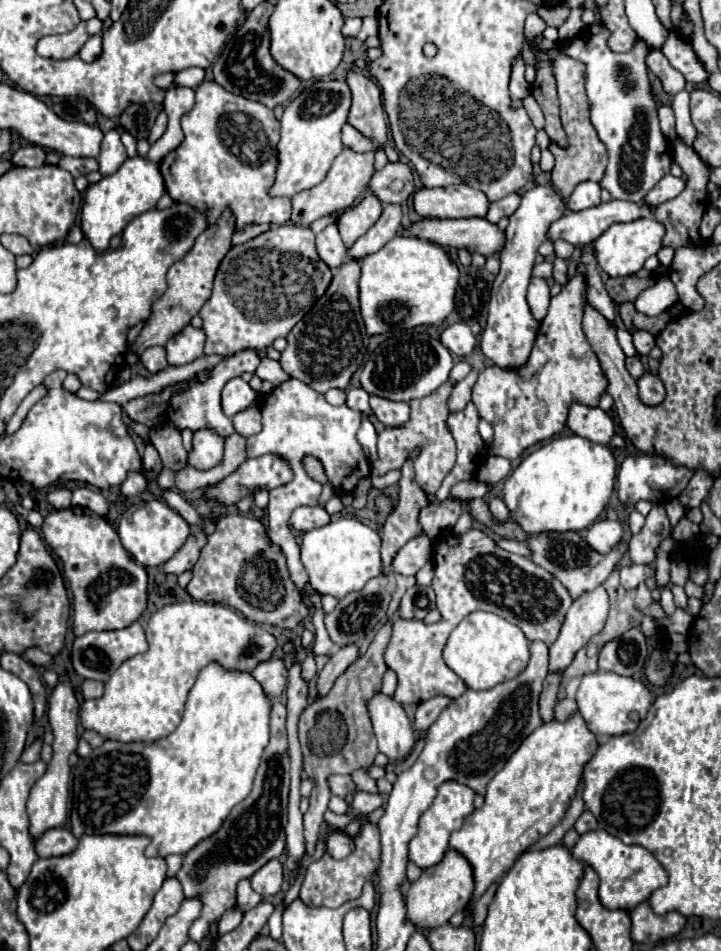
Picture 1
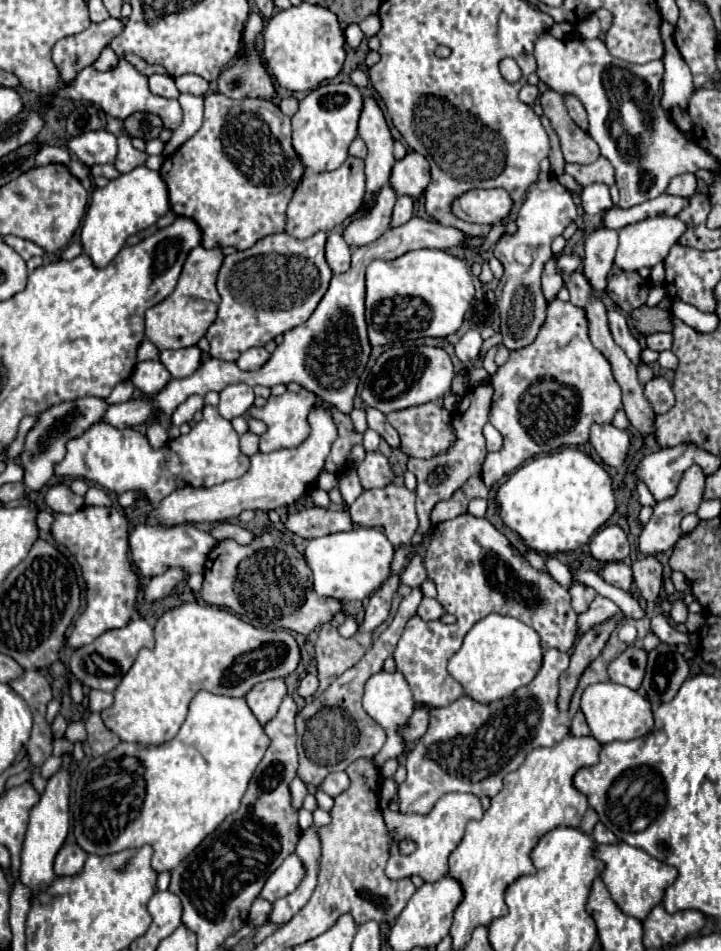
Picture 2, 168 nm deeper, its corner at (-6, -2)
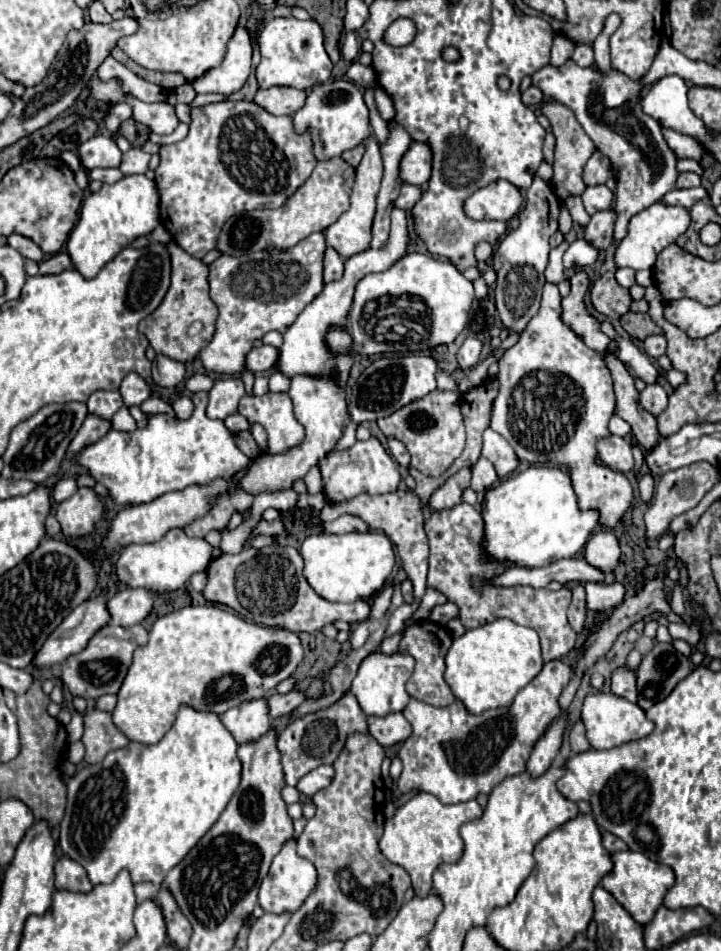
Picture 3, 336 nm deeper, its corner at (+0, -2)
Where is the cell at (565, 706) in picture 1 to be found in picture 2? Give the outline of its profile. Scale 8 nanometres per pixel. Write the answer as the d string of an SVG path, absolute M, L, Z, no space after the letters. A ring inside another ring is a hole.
M576 712L576 716L572 718L572 728L570 728L570 732L572 732L574 736L588 736L588 734L590 734L590 728L588 728L586 718L584 718L582 712Z

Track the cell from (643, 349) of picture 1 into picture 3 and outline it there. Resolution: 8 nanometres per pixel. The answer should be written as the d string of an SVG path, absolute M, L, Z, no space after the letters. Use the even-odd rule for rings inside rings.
M650 336L644 340L644 350L652 358L660 358L666 354L666 338L664 336Z

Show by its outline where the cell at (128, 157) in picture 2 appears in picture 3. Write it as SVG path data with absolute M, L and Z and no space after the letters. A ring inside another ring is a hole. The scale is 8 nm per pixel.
M130 148L130 150L122 156L120 170L122 170L124 176L130 176L130 174L146 174L148 162L150 162L150 154L142 152L140 148Z

